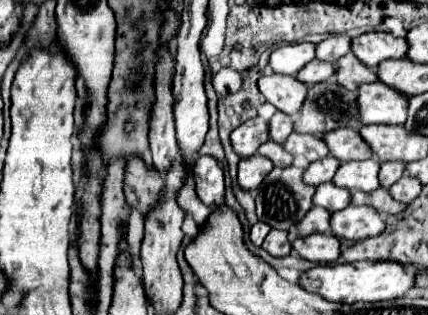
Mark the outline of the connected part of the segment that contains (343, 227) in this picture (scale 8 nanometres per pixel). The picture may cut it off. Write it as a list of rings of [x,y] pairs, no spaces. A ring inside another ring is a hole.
[[[349,205],[345,211],[333,213],[331,233],[341,239],[369,239],[385,231],[385,217],[371,205]]]

